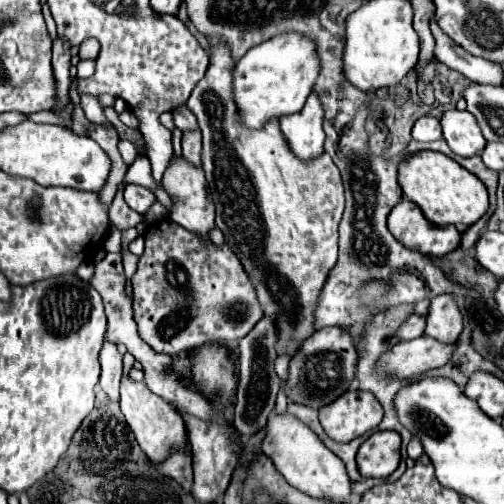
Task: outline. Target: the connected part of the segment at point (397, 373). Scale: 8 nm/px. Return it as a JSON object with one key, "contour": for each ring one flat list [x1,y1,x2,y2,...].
{"contour":[[420,336,416,340,398,342,394,350,384,352,378,360,378,374,394,376,400,380,412,380,426,370,444,366,454,354,456,344,444,344,432,336]]}

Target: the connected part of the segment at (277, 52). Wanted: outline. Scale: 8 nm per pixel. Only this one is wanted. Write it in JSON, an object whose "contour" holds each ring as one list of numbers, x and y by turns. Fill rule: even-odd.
{"contour":[[282,32,252,50,234,68,234,100,244,126,258,128,272,118,282,118,302,110,320,72,316,42,300,32]]}

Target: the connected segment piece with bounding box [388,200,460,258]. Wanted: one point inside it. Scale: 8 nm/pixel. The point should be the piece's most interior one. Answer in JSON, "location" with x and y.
{"location":[407,224]}

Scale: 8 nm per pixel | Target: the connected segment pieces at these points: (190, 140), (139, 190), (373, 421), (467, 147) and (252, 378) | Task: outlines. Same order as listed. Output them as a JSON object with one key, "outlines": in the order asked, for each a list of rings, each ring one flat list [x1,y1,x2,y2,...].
{"outlines":[[[200,130,184,132,182,136,182,154,194,166,200,166,200,152,202,152,202,134]],[[128,184,124,188,124,200,132,210,136,210,138,214,144,214,152,206,152,202,156,202,156,196,144,186]],[[348,390,346,394,342,394,342,398,338,398,338,402,332,402,330,406,324,406,320,410,320,424,324,428,324,432,336,440,336,442,352,442,354,438,364,436,368,430,374,430,382,420,382,406,380,402,364,390]],[[460,110,444,112,442,132,450,150,458,156,474,156,486,146,480,126,470,112,460,112]],[[262,318,242,340,240,340,240,364,238,364,238,390,236,390,236,406,234,406,234,426,246,438,256,434,266,426,268,414,274,408,276,394,280,390,282,380,274,372,276,360,276,342,278,342,278,328,270,318]]]}

